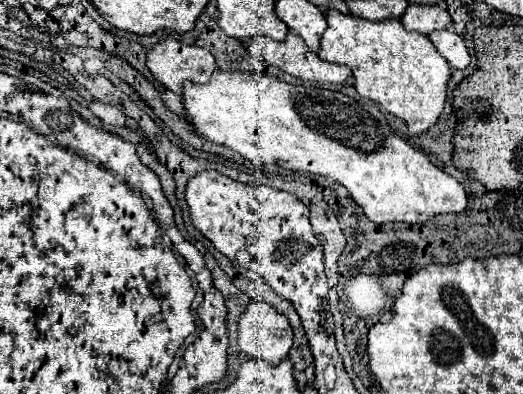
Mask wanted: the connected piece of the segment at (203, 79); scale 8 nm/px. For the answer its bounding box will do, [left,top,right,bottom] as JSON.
[146,38,222,94]

